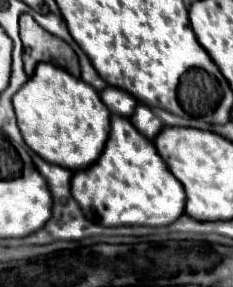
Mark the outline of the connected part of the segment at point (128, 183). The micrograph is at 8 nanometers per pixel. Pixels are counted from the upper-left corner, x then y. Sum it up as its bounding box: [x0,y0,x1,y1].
[71,117,185,227]

